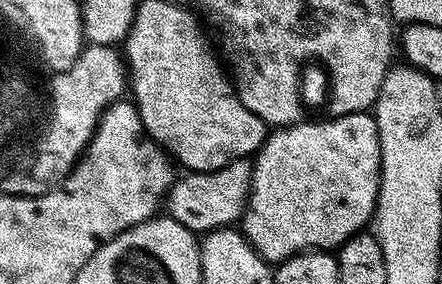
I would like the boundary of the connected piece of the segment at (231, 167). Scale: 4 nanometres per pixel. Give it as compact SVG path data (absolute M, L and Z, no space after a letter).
M248 159L233 160L214 172L186 171L181 175L174 179L163 201L164 211L175 222L187 226L195 234L204 234L236 225L244 216L253 177L253 165Z

